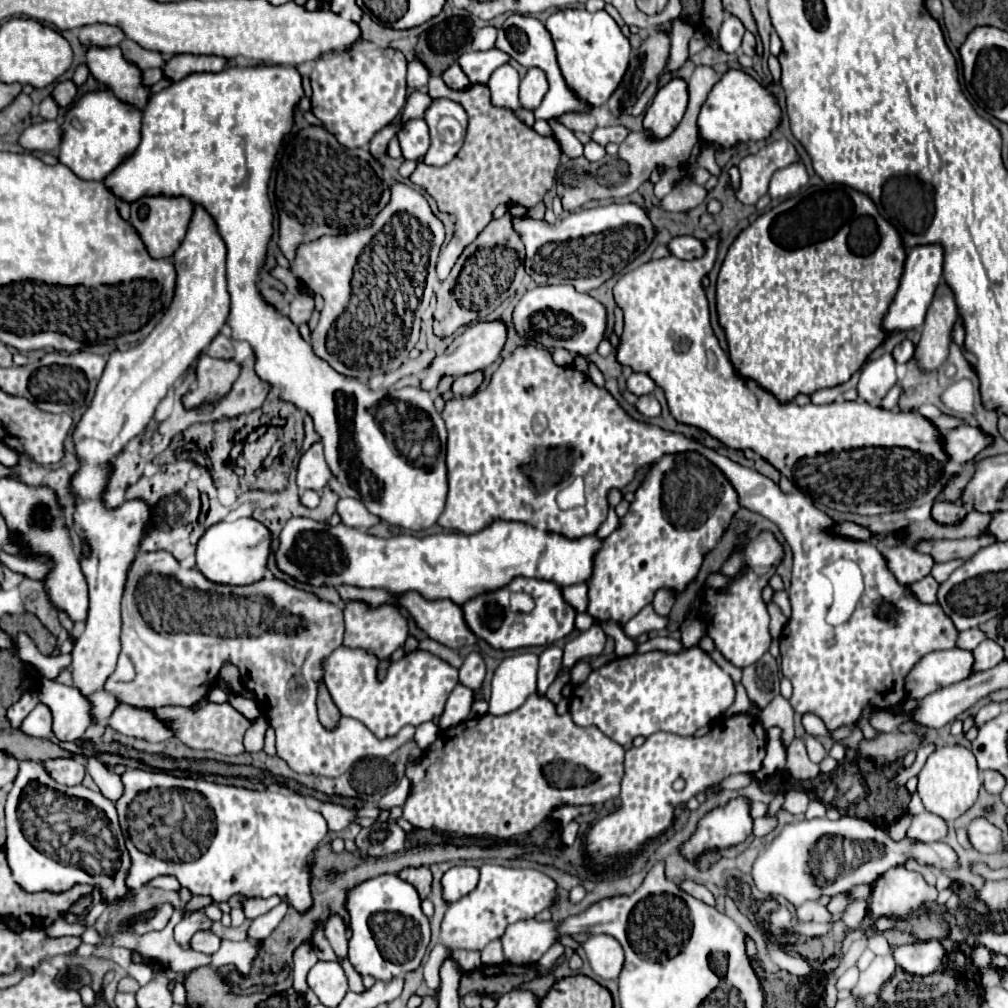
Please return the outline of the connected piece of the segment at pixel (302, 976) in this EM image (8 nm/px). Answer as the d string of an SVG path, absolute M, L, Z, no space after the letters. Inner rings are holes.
M301 944L293 954L293 988L303 994L307 990L307 972L319 961L311 944Z

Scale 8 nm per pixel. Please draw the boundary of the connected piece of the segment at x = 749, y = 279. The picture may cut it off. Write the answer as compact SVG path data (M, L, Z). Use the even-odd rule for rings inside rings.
M807 186L803 192L797 196L787 198L779 206L771 208L769 212L761 214L753 224L749 224L731 244L725 262L719 270L717 278L717 290L715 290L715 300L717 300L717 316L719 324L725 332L727 338L727 354L731 364L735 366L737 374L743 378L749 378L757 382L763 390L771 392L781 404L793 402L797 394L813 394L819 388L833 388L837 384L847 382L867 360L867 356L885 342L887 334L881 328L881 320L889 310L889 304L893 300L893 294L897 290L897 282L903 272L903 262L905 262L905 250L901 250L901 242L897 242L897 230L881 218L877 212L873 200L865 194L857 194L857 190L849 190L849 186Z

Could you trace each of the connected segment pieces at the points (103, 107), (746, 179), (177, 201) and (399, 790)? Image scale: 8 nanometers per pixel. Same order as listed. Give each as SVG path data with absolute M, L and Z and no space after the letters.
M111 88L85 92L67 112L61 124L59 162L69 166L81 180L103 180L141 142L143 110L115 96Z
M779 138L761 148L757 154L743 158L739 164L741 188L737 190L737 198L743 204L755 204L761 196L767 194L773 172L797 160L799 156L795 146L785 138Z
M145 196L131 204L131 226L143 240L151 258L171 258L173 256L173 252L181 246L187 234L191 216L193 216L193 204L183 196L179 198Z
M404 776L396 785L396 788L395 786L390 788L387 794L375 806L381 808L381 810L391 810L393 806L403 806L405 798L409 794L410 785L409 780Z

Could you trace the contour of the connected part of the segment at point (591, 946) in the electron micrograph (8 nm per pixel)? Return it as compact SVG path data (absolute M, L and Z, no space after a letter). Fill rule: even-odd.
M593 934L587 942L583 942L583 950L593 972L601 978L615 980L623 966L623 948L609 934Z

